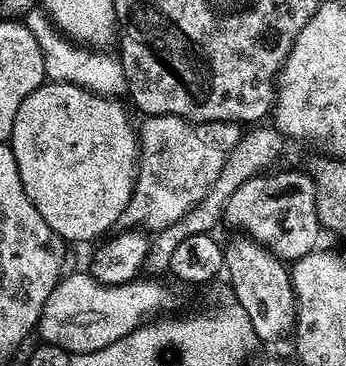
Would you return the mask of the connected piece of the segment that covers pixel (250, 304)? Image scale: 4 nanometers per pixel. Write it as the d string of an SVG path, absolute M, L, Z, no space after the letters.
M251 238L232 240L224 248L224 268L232 282L235 303L246 310L257 341L280 340L296 327L296 295L292 273L285 261L279 260L271 248Z

